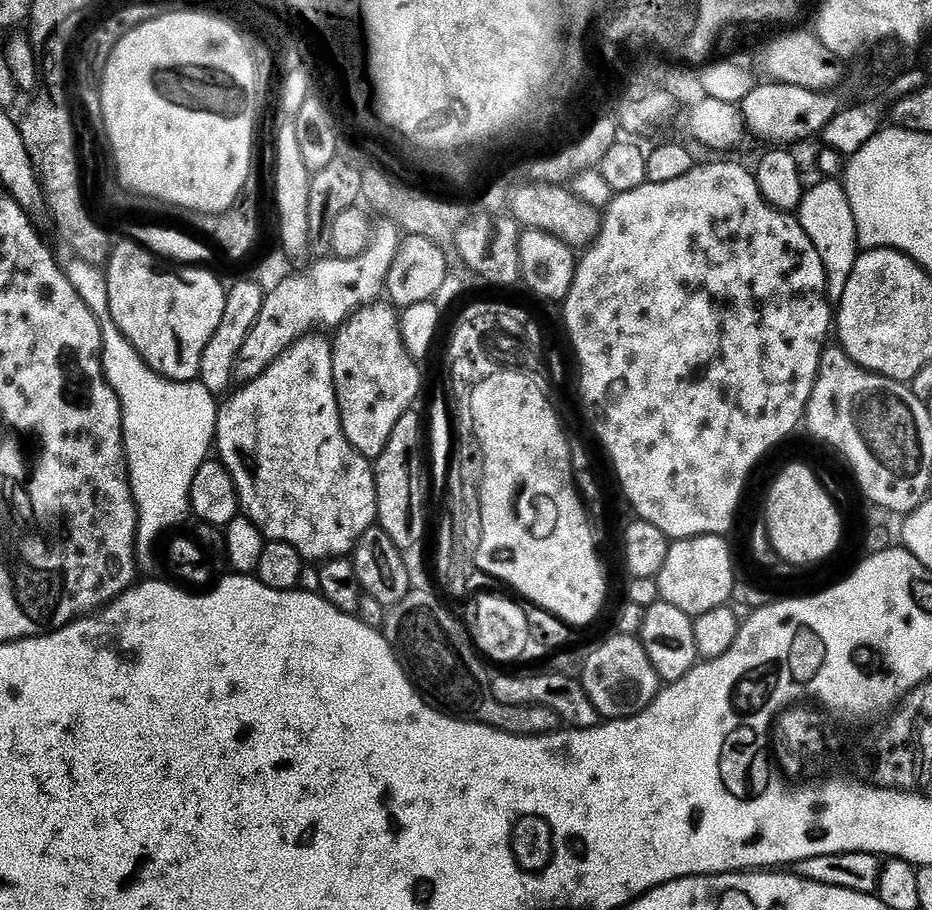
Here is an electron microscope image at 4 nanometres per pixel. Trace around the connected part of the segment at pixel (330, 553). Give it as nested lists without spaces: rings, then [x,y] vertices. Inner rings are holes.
[[[307,334],[299,340],[292,341],[292,345],[275,360],[267,370],[258,378],[247,381],[241,392],[233,391],[227,397],[228,401],[219,405],[216,413],[216,439],[215,451],[218,453],[220,463],[225,464],[234,478],[234,486],[240,495],[241,509],[249,520],[254,521],[260,527],[268,540],[286,542],[298,550],[298,554],[305,561],[325,562],[336,557],[347,557],[355,549],[356,543],[366,534],[366,530],[377,523],[376,518],[376,474],[373,465],[362,454],[358,454],[350,446],[346,434],[342,430],[340,421],[340,403],[336,400],[334,390],[334,378],[332,377],[332,340],[329,337]]]

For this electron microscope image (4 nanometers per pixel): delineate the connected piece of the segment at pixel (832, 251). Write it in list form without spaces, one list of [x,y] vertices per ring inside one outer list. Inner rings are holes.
[[[836,178],[821,179],[821,184],[816,184],[805,191],[800,200],[798,219],[802,230],[814,242],[814,250],[818,250],[818,258],[822,258],[822,266],[826,270],[826,282],[828,283],[828,298],[833,302],[839,302],[846,290],[846,282],[850,282],[850,273],[854,271],[854,262],[862,249],[856,241],[856,227],[854,226],[854,210],[850,210],[850,198],[846,194],[843,183]]]

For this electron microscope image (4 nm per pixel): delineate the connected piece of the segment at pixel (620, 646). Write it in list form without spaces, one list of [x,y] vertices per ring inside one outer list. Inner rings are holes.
[[[613,634],[596,649],[591,649],[586,658],[586,670],[582,677],[586,694],[605,721],[625,720],[645,712],[662,690],[660,675],[654,670],[644,645],[636,636]]]

